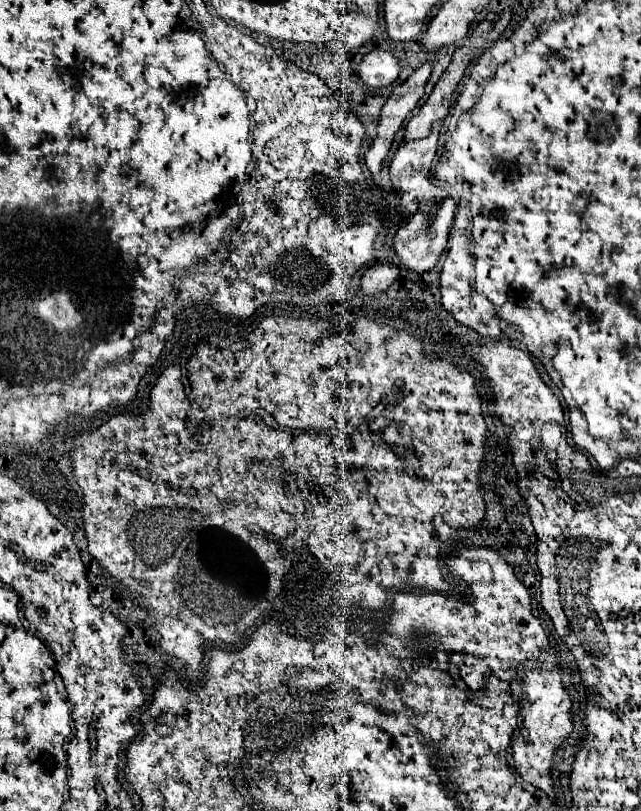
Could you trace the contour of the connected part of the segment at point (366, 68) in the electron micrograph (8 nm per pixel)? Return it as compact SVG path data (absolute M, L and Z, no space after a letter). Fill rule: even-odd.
M377 49L363 57L361 65L357 67L357 73L369 87L379 89L379 87L391 85L399 77L401 65L393 53Z

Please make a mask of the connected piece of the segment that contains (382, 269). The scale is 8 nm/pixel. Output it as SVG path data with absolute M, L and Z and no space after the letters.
M377 263L373 267L369 267L363 273L361 279L361 291L365 295L375 295L375 293L383 293L391 287L391 283L399 277L399 267L391 265L391 263Z

